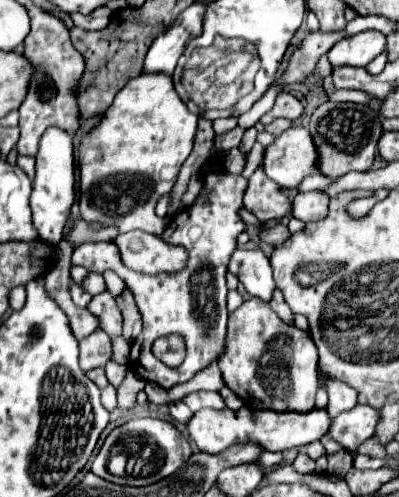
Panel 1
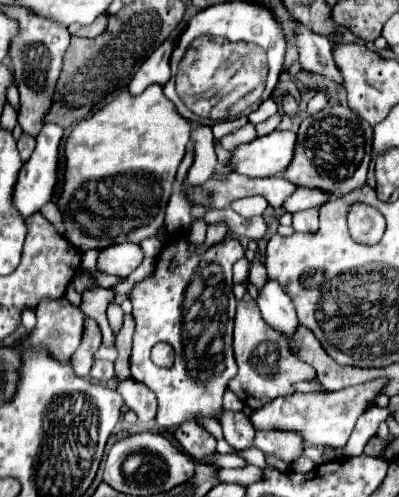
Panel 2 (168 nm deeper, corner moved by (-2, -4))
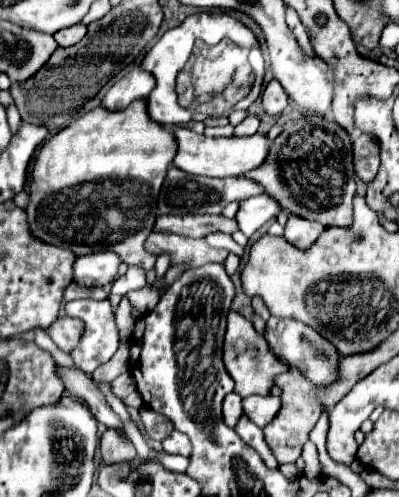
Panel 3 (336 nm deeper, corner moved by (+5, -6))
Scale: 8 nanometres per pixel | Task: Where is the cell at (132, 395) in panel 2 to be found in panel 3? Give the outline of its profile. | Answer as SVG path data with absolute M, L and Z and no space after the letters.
M141 408L139 410L139 418L141 418L141 424L143 424L143 428L145 428L145 432L149 434L149 438L153 438L153 440L163 440L163 438L167 438L171 432L173 432L173 424L165 418L165 416L161 416L161 414L155 414L153 410L149 410L149 408Z

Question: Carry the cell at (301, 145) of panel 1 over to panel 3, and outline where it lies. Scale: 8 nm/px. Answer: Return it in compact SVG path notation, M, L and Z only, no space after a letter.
M175 128L177 138L177 156L173 160L173 166L179 170L185 170L187 174L195 176L213 176L213 178L227 178L227 176L243 176L249 170L261 166L269 154L269 146L273 144L271 138L265 134L253 134L247 138L231 136L231 138L209 138L205 134L195 134L185 128Z

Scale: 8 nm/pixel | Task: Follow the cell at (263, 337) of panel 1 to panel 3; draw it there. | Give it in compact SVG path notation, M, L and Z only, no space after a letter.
M231 310L227 320L227 334L223 344L223 362L229 372L229 376L235 380L235 392L241 398L261 394L269 396L271 388L275 386L275 376L281 372L287 372L287 366L269 350L269 344L265 342L265 336L257 334L251 320L245 318L241 312Z

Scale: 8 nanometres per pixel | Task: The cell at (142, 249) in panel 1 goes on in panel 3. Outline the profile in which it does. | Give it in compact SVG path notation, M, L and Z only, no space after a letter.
M97 252L97 254L87 254L77 258L75 262L75 272L73 278L77 284L81 286L105 286L109 282L115 280L119 266L121 266L121 258L117 258L117 254L113 252Z

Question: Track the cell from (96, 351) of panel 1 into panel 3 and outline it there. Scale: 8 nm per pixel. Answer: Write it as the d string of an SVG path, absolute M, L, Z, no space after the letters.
M63 316L57 318L53 322L53 326L49 326L45 332L51 336L51 340L67 354L73 352L73 346L77 346L77 342L81 340L81 330L85 330L85 326L81 326L81 322L77 322L75 318Z

